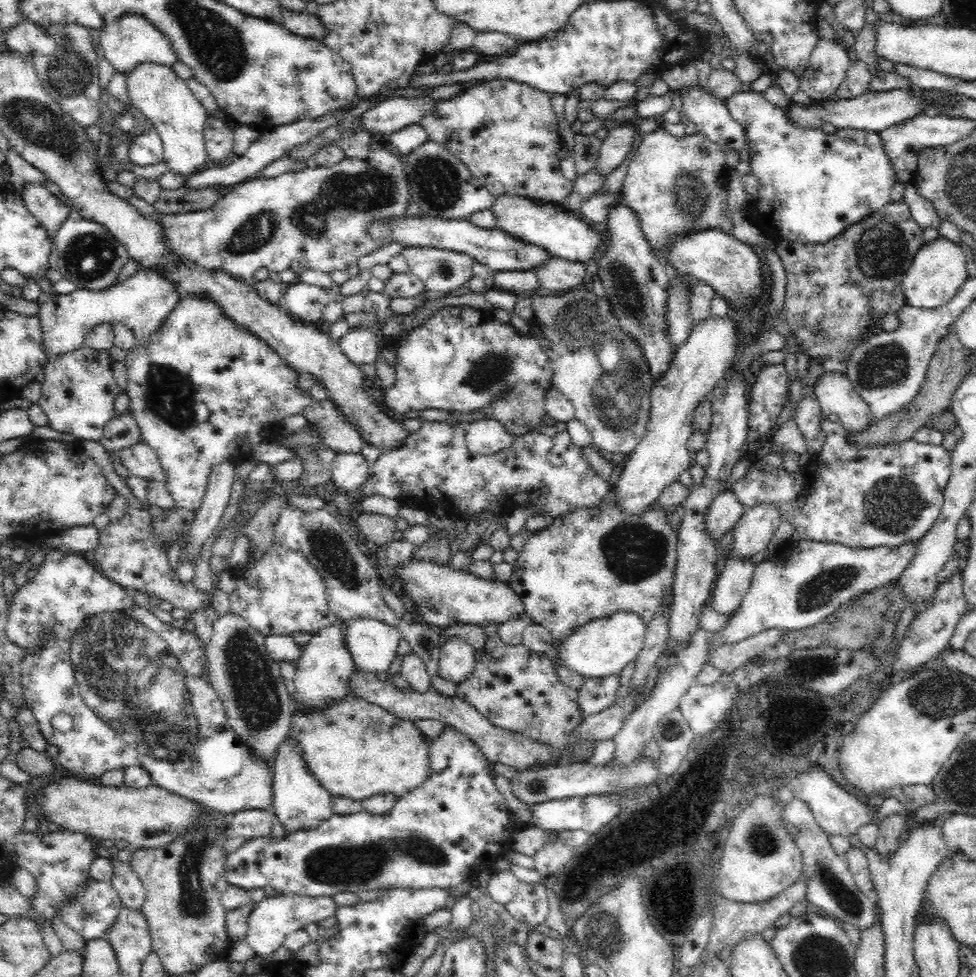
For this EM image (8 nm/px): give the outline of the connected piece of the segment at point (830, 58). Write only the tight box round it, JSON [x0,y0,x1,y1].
[799,38,850,101]

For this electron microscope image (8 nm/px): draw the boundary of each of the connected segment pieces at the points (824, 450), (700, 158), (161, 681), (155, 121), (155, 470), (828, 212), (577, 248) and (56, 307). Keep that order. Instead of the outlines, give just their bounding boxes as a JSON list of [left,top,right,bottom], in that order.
[[730,415,952,548],[621,128,732,328],[5,548,273,816],[126,63,210,176],[118,442,167,484],[726,91,896,246],[491,194,600,263],[37,268,180,361]]

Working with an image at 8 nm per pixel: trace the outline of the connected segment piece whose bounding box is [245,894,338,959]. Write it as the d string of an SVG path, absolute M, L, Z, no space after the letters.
M281 894L276 897L266 896L256 902L248 916L248 928L245 939L256 953L256 957L277 959L284 939L292 932L303 929L310 922L325 920L336 912L338 906L332 897L309 897L292 894Z

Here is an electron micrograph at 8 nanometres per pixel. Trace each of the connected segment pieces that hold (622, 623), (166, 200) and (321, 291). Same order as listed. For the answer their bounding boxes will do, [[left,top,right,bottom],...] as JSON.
[[562,611,646,678],[154,187,223,215],[282,281,329,324]]

